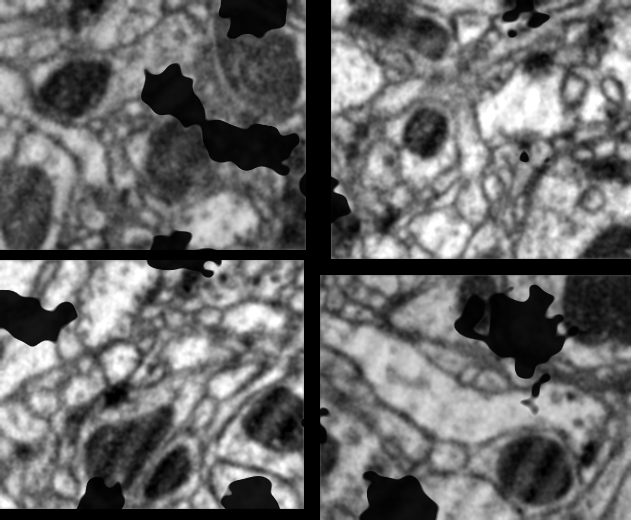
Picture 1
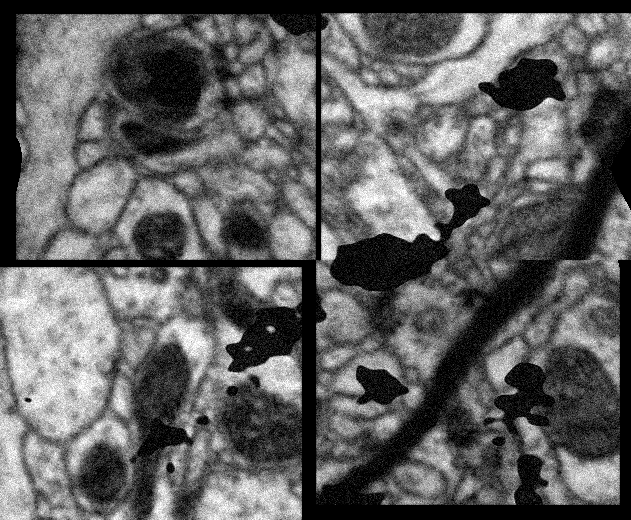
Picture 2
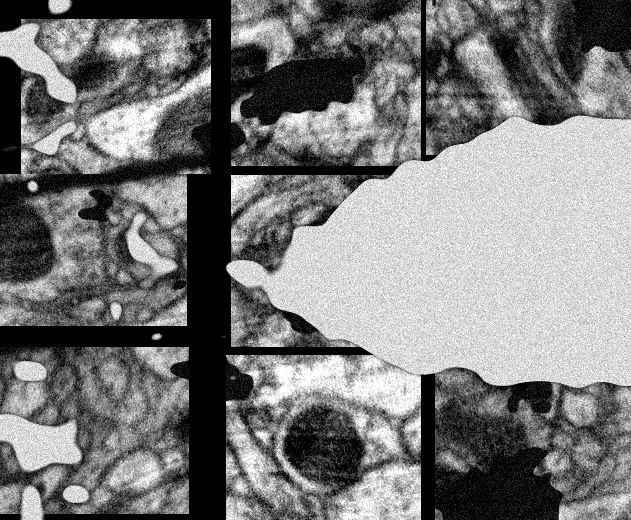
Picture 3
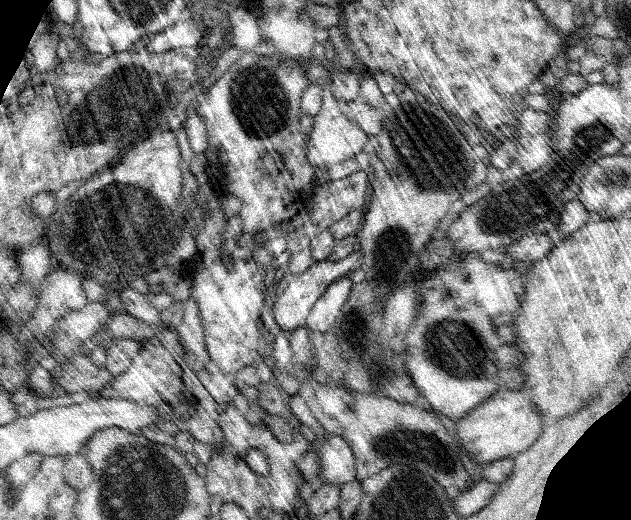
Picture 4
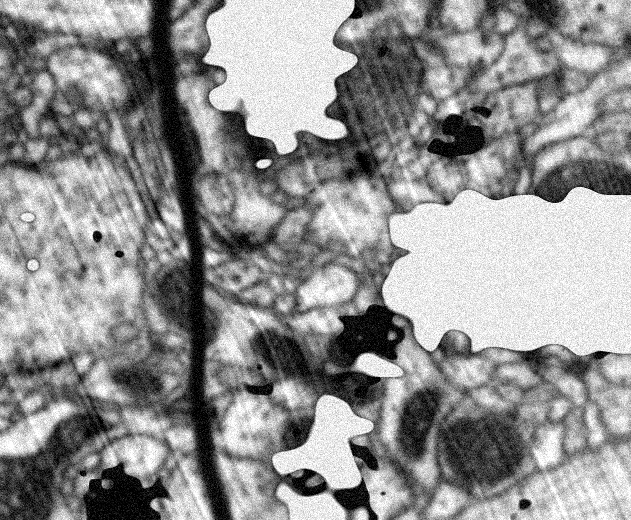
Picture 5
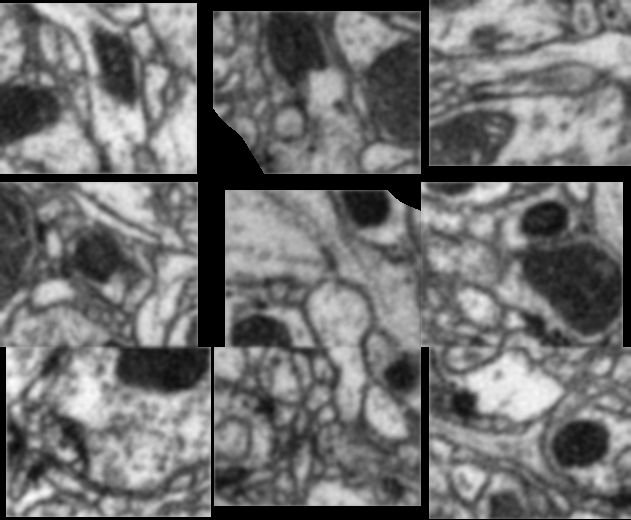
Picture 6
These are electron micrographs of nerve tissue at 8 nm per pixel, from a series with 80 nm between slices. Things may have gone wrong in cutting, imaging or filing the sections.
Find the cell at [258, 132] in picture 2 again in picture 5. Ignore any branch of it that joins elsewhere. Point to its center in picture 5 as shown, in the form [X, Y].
[464, 371]

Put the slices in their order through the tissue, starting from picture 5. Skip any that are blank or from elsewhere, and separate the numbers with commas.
5, 4, 2, 6, 1, 3

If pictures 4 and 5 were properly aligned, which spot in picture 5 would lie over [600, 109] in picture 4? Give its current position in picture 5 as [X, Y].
[51, 428]

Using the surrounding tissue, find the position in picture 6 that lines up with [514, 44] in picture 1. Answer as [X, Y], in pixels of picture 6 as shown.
[455, 432]

